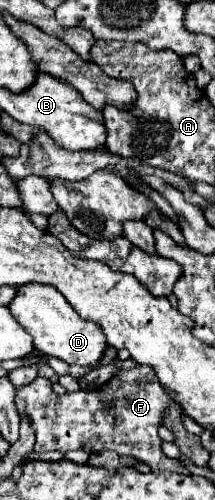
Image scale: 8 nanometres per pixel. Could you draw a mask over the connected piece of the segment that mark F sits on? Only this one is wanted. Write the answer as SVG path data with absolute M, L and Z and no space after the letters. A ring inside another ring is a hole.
M152 366L122 370L120 376L116 376L98 392L80 390L58 396L46 378L36 378L26 386L16 388L16 410L20 416L30 420L30 426L36 432L36 452L86 450L92 454L116 450L122 456L132 456L136 462L148 464L152 471L168 470L186 476L190 470L180 460L172 460L162 452L162 440L158 436L158 428L164 424L170 404L174 404L174 398L160 384ZM108 398L116 398L118 402L112 412L104 414L102 404Z

